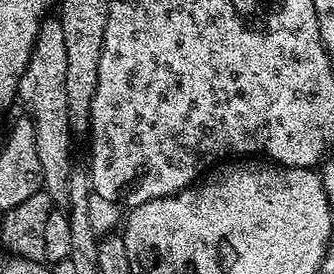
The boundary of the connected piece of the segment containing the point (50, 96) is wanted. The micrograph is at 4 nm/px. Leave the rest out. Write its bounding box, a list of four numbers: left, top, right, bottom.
[17,18,74,208]

